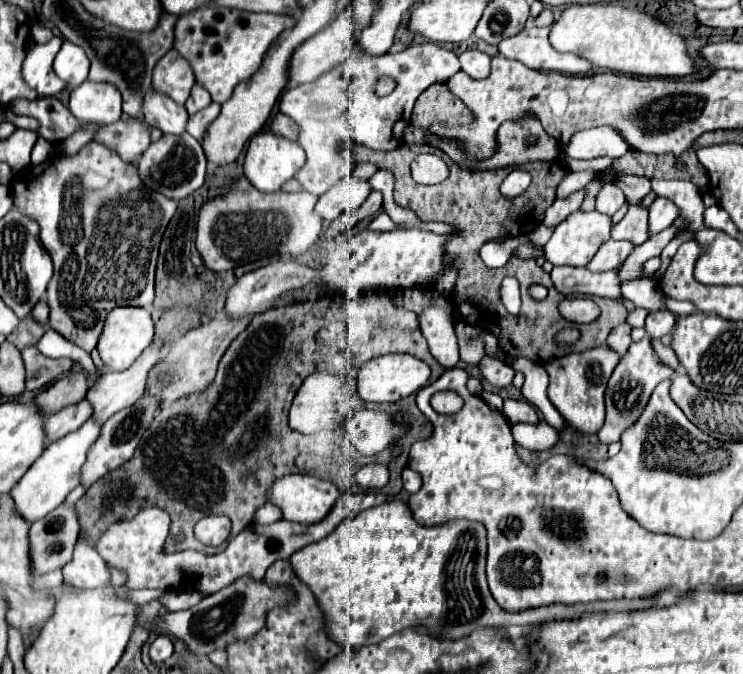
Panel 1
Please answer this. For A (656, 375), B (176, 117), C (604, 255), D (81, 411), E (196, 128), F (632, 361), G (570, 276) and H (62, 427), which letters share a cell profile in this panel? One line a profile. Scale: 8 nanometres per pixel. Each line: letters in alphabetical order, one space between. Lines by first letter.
A F
B
C
D H
E
G

